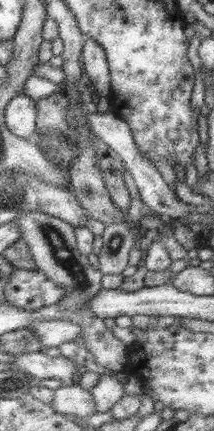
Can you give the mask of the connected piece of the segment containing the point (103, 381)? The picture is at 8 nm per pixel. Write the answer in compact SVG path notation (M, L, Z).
M87 356L84 363L85 371L99 375L96 385L89 391L95 403L95 412L108 411L124 395L124 384L113 376L115 372L98 366L92 357Z

